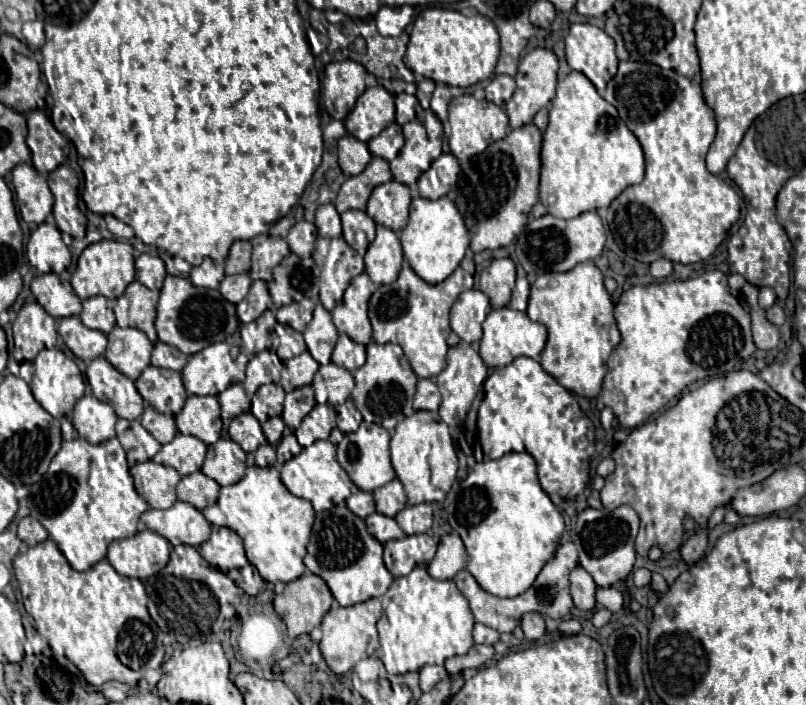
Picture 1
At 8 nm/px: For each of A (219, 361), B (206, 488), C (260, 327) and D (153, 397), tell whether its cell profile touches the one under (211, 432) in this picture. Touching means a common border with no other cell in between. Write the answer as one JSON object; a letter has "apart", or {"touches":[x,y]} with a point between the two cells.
{"A":{"touches":[203,395]},"B":"apart","C":"apart","D":{"touches":[182,406]}}

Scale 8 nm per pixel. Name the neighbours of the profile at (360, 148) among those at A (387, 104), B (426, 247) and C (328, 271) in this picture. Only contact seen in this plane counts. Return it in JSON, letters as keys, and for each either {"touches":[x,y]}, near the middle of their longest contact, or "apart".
{"A":{"touches":[356,138]},"B":"apart","C":"apart"}

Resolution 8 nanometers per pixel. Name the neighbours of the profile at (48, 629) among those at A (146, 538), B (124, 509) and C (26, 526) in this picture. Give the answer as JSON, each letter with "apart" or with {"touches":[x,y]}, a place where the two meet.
{"A":{"touches":[122,575]},"B":{"touches":[68,560]},"C":{"touches":[36,544]}}

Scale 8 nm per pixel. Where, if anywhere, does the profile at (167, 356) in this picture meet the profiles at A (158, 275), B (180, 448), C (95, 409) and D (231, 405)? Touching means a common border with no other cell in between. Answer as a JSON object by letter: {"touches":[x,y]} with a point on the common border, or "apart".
{"A":"apart","B":"apart","C":"apart","D":"apart"}

